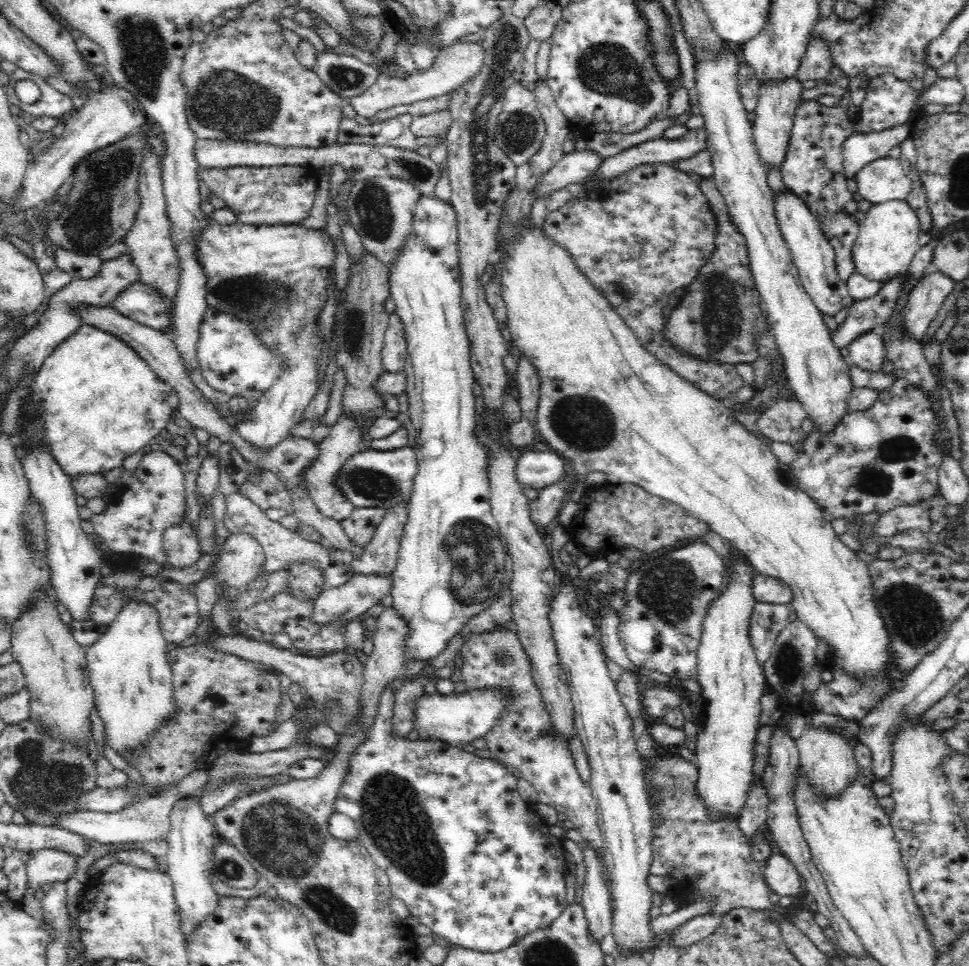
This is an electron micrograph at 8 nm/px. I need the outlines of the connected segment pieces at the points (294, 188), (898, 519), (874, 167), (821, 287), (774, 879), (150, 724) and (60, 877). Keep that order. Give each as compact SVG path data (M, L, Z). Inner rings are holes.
M296 165L212 167L200 169L199 174L211 194L222 198L226 202L226 208L236 214L237 222L245 225L300 224L304 218L309 216L309 211L314 204L318 180L316 174L306 174Z
M938 490L928 502L920 502L914 506L896 506L888 512L880 513L871 530L876 536L884 538L896 536L898 532L910 528L917 528L928 535L938 534L949 523L949 518L942 516L946 503Z
M892 157L865 164L851 179L857 194L873 205L889 200L905 200L911 191L911 178L904 172L899 159Z
M787 188L774 195L774 214L778 228L789 248L799 279L817 309L822 316L825 314L833 316L844 306L852 306L855 300L849 293L847 283L840 280L835 269L834 249L822 232L818 220L808 210L807 204Z
M772 854L763 863L763 878L766 885L780 896L795 896L800 893L802 880L794 864L782 854Z
M125 599L124 608L107 625L107 630L86 647L88 672L93 684L95 708L105 726L107 743L118 754L141 749L147 740L173 715L175 711L172 692L172 669L166 653L167 642L159 627L158 612L145 602Z
M44 849L30 853L27 862L30 894L46 883L66 883L76 873L76 860L74 855L60 850Z

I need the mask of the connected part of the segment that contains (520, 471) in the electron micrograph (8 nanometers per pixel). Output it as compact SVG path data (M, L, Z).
M521 450L515 474L522 486L537 490L546 488L566 476L566 464L555 451Z

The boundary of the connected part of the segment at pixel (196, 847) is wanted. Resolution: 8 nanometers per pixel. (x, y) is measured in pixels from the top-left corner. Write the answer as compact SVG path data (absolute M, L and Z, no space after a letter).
M196 794L178 798L170 816L170 833L167 837L168 853L165 860L168 864L167 876L174 885L174 898L179 910L180 930L184 938L190 937L198 930L202 920L206 920L218 906L220 895L212 887L210 880L213 849L218 841L211 817L204 815L197 802Z

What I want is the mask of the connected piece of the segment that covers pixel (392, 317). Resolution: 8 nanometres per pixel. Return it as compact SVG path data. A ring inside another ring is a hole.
M396 312L390 313L381 353L383 370L387 372L403 371L408 359L407 350L405 329L403 328L402 321Z

